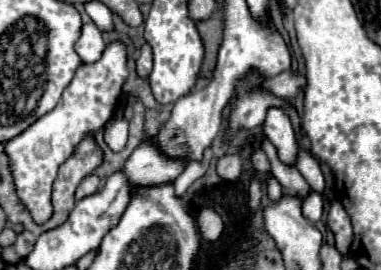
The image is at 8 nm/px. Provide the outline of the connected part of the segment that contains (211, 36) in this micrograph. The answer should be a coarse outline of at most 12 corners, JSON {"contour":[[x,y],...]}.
{"contour":[[199,21],[205,59],[201,75],[211,77],[223,41],[223,21]]}

